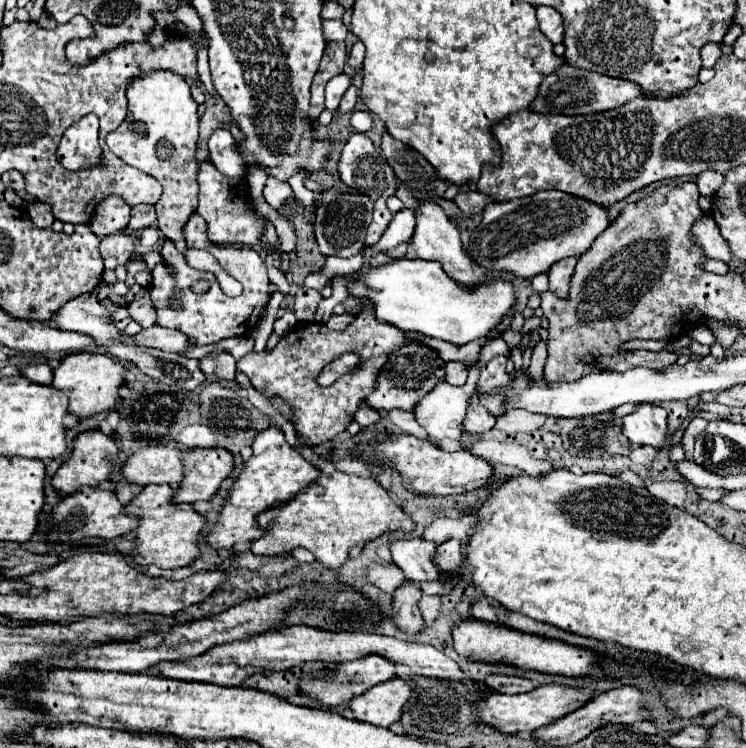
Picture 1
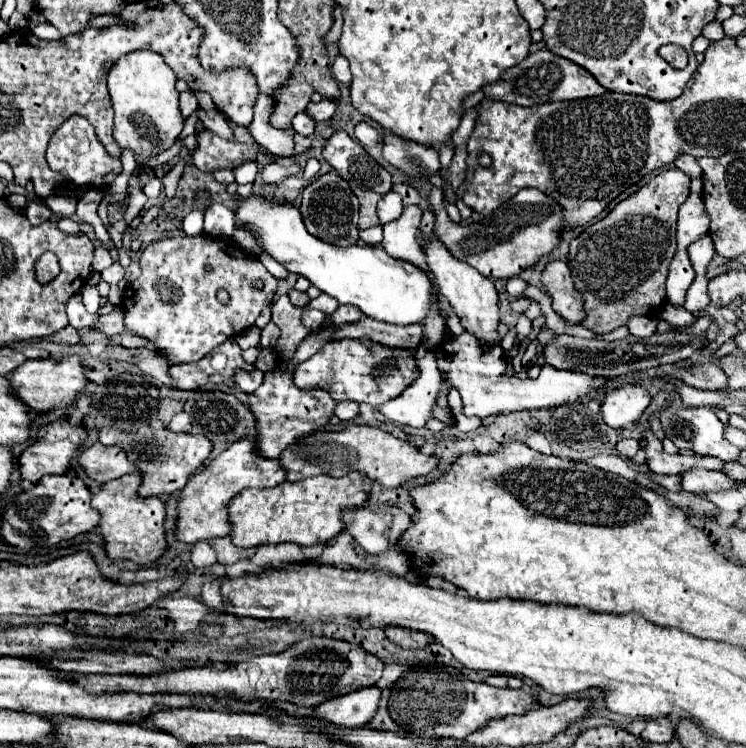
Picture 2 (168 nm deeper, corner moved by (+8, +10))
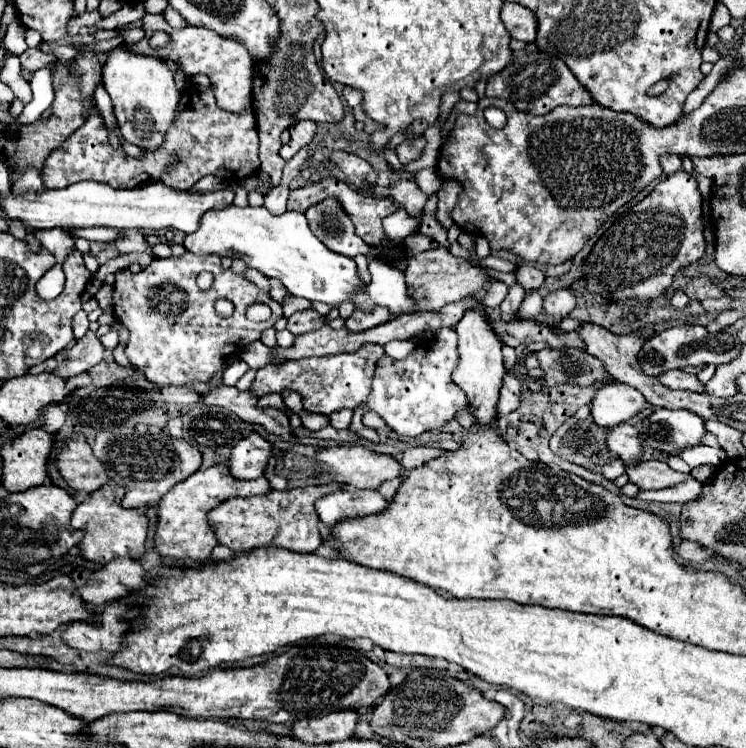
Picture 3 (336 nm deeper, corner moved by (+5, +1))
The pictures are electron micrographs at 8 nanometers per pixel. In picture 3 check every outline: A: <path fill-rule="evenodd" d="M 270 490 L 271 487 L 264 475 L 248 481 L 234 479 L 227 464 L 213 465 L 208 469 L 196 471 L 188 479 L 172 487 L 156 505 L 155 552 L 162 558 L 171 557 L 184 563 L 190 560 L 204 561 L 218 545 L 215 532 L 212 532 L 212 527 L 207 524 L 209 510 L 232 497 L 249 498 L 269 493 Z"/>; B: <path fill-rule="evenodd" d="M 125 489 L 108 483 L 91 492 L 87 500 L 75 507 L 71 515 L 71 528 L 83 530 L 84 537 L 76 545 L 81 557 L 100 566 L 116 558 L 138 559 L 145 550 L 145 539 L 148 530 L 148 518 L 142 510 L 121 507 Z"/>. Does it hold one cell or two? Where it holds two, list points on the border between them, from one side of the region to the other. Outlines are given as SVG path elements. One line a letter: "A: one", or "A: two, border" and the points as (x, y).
A: one
B: one

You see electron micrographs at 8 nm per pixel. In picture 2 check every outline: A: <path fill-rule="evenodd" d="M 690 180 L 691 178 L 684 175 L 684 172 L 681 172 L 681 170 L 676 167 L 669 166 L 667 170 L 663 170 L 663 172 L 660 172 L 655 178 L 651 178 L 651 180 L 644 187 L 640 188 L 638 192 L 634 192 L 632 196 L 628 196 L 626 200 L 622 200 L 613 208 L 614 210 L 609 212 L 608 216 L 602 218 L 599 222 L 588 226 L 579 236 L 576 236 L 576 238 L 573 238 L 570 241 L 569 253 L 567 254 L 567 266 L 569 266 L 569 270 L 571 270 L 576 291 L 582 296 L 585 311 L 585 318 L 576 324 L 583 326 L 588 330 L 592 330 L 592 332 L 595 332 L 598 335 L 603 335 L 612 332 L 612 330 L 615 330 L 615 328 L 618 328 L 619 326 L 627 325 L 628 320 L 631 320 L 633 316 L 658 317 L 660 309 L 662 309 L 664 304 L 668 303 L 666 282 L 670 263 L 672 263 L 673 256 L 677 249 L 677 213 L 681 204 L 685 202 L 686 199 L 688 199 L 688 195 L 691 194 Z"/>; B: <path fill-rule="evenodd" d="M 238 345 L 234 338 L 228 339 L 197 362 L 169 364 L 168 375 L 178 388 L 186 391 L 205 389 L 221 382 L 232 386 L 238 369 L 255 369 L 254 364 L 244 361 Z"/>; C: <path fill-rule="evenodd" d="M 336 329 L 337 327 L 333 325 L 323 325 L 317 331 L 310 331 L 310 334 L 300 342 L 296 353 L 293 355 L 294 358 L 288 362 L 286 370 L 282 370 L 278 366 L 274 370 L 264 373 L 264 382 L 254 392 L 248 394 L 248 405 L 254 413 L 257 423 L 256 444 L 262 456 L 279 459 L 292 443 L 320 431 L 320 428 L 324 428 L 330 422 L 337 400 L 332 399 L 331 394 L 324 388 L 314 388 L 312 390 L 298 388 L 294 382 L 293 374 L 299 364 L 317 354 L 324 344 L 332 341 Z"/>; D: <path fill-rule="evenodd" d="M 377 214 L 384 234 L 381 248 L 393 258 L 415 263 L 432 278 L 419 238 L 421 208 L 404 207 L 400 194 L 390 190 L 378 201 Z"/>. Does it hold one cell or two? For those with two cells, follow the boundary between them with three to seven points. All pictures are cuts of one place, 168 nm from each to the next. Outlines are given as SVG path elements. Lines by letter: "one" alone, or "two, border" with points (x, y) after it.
A: one
B: one
C: one
D: two, border (404, 207), (396, 218), (381, 224)

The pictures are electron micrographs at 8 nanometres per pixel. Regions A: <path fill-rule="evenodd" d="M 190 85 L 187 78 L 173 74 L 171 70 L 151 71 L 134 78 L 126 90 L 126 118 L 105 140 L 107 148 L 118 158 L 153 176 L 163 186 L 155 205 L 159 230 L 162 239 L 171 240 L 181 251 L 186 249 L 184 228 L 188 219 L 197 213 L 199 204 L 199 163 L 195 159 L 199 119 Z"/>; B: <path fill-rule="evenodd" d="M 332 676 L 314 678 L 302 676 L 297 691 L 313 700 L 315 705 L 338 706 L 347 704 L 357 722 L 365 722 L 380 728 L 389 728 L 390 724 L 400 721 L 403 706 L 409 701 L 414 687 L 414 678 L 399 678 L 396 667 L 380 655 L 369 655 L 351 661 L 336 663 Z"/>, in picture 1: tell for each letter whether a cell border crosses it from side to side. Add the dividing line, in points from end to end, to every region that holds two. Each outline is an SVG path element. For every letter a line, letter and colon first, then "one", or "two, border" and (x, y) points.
A: one
B: two, border (396, 677), (394, 676), (372, 685), (362, 693), (352, 697), (346, 703)

